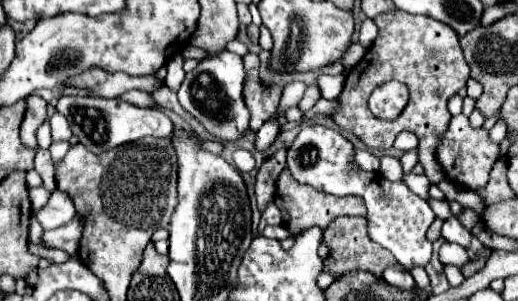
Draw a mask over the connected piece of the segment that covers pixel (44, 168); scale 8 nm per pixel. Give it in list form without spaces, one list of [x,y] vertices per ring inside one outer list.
[[[37,150],[35,170],[37,170],[37,174],[43,178],[43,186],[45,186],[49,192],[53,192],[53,190],[55,190],[55,182],[53,182],[53,162],[51,162],[49,150]]]

